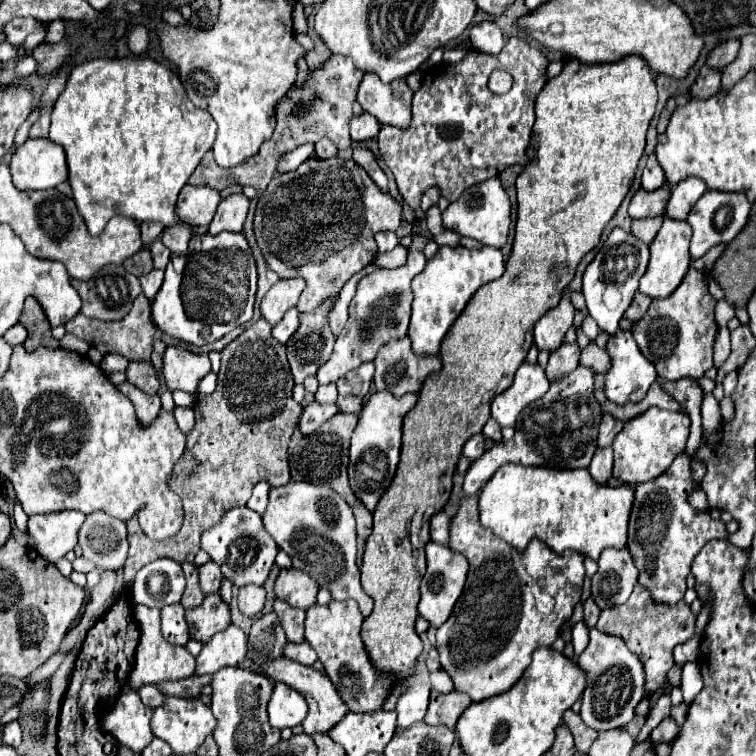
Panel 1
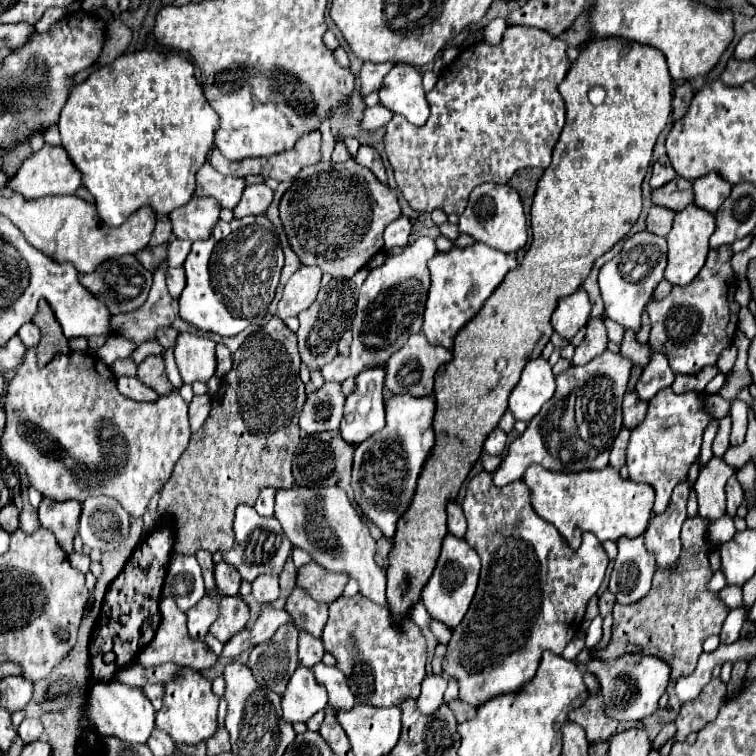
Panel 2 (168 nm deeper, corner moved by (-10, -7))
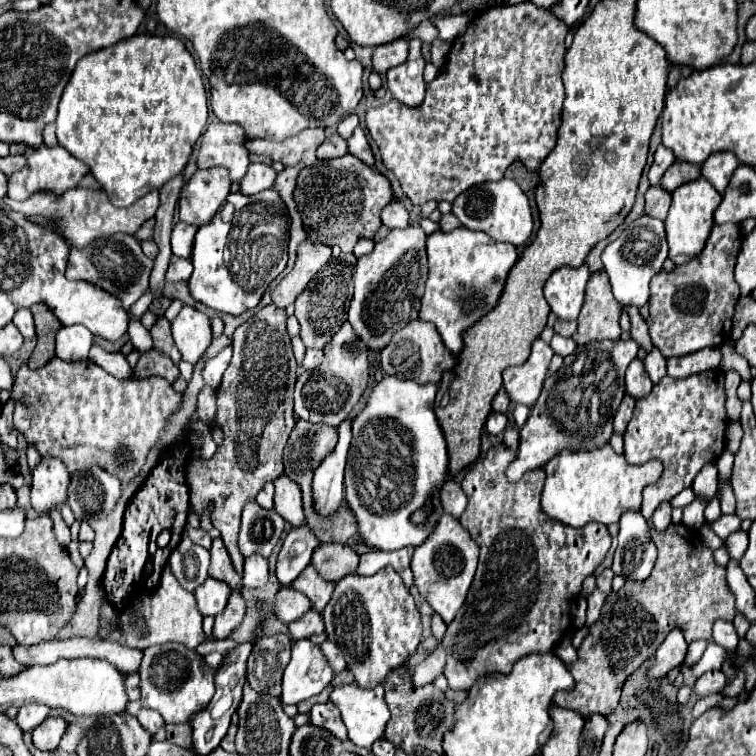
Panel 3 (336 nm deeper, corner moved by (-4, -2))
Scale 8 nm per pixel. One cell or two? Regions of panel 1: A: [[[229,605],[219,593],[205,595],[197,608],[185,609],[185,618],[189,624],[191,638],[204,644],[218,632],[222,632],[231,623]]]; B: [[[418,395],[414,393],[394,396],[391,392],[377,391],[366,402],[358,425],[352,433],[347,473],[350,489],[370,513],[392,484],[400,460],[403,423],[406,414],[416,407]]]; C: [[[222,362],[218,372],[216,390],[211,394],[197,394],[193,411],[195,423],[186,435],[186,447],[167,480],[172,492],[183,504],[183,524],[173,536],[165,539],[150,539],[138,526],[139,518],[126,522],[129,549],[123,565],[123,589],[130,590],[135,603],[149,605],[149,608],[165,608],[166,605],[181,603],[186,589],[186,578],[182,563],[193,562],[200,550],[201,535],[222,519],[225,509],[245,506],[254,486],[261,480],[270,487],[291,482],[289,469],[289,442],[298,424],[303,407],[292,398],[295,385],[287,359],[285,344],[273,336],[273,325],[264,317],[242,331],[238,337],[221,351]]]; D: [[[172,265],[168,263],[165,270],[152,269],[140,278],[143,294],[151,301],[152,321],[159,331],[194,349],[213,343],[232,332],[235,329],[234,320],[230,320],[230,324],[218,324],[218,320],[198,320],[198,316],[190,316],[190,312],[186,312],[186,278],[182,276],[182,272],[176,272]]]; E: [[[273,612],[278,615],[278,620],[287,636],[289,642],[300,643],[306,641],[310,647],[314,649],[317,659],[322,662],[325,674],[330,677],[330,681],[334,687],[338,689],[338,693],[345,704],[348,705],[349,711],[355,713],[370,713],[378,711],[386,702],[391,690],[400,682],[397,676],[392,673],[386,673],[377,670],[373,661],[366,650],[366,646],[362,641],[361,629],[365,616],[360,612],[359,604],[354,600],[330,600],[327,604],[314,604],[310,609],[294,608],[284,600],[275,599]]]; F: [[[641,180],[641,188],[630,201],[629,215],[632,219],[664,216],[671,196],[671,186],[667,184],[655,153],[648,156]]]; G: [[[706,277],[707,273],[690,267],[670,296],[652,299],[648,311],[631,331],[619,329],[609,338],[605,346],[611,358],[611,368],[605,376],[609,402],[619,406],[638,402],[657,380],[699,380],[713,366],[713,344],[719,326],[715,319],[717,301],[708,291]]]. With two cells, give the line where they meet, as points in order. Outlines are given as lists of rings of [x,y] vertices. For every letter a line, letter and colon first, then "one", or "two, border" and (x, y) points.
A: one
B: one
C: two, border (181, 563), (169, 556), (157, 557), (151, 560), (134, 576), (129, 587), (130, 589)
D: two, border (165, 270), (161, 285), (152, 301)
E: two, border (307, 609), (304, 619), (305, 640)
F: two, border (666, 183), (656, 189), (641, 188)
G: two, border (631, 331), (631, 336), (641, 353), (655, 368), (658, 379)

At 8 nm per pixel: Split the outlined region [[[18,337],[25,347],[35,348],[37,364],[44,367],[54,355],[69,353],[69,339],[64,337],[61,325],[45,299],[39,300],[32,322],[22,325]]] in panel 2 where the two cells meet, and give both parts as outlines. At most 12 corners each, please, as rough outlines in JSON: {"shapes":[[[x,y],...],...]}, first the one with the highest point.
{"shapes":[[[45,299],[32,323],[41,332],[35,347],[44,367],[54,355],[69,353],[69,339]],[[32,322],[22,325],[17,335],[27,348],[37,347],[40,330]]]}

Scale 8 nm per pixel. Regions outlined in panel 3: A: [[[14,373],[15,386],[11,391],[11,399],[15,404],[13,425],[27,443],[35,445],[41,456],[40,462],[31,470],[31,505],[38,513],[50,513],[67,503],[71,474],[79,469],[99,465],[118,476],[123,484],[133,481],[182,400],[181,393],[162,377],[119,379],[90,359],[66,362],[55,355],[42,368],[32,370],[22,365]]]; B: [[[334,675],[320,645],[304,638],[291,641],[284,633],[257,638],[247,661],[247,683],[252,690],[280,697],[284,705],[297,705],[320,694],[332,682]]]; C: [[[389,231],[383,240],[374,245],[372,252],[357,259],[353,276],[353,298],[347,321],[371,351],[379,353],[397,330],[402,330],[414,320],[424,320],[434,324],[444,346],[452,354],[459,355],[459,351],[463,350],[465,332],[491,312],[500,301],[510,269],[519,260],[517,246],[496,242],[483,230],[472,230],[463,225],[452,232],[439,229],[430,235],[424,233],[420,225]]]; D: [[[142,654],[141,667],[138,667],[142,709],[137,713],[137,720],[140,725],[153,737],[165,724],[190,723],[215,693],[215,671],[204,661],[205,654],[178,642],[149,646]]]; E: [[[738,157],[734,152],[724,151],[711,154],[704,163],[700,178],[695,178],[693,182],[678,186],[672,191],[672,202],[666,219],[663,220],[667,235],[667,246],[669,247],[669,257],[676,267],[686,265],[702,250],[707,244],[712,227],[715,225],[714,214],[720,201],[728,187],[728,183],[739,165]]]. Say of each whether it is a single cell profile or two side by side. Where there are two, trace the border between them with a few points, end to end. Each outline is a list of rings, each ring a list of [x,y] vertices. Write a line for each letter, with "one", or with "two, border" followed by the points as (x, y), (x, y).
A: two, border (41, 457), (47, 455), (57, 457), (65, 465), (70, 475)
B: two, border (291, 641), (290, 659), (282, 673), (280, 697)
C: two, border (427, 235), (425, 246), (428, 272), (424, 283), (423, 295), (420, 300), (419, 318)
D: two, border (142, 707), (156, 710), (165, 723)
E: two, border (701, 174), (711, 185), (722, 195)

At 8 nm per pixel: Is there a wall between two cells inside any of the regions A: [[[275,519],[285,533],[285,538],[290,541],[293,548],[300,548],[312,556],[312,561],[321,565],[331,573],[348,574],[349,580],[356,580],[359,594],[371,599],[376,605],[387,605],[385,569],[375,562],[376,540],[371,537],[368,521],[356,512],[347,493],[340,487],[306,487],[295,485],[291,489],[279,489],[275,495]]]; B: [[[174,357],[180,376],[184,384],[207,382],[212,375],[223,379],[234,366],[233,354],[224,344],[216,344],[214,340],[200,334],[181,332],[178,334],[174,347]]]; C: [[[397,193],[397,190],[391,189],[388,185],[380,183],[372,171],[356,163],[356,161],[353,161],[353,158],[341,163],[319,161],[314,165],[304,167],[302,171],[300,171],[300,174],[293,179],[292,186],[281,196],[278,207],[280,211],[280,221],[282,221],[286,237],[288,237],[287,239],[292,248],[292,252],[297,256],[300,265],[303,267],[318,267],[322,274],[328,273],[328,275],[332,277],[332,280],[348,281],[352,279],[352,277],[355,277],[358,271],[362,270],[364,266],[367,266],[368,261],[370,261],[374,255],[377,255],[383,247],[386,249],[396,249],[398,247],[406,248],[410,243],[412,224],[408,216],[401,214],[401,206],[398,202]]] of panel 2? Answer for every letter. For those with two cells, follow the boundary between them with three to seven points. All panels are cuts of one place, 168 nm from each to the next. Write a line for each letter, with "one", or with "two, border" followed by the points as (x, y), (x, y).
A: one
B: two, border (217, 344), (214, 347), (215, 373)
C: two, border (401, 214), (383, 230), (382, 240), (384, 246)

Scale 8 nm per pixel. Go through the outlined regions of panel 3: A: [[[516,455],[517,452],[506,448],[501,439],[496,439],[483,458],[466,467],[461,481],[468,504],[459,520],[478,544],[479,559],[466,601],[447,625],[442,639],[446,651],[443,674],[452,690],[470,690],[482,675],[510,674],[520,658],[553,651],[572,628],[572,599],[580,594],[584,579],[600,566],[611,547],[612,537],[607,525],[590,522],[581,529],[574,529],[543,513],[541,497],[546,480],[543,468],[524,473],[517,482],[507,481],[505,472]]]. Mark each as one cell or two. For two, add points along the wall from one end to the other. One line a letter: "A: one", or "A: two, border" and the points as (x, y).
A: one

